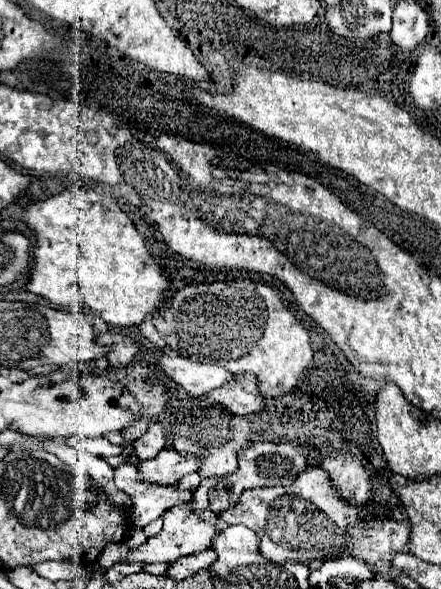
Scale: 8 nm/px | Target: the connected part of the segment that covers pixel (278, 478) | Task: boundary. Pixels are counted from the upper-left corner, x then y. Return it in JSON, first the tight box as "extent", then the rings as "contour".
{"extent":[210,443,308,513],"contour":[[[254,443],[238,453],[238,469],[232,475],[226,475],[218,481],[214,493],[210,493],[210,509],[214,513],[222,513],[242,497],[242,491],[254,487],[272,487],[272,485],[290,485],[300,471],[306,471],[308,459],[302,451],[292,447],[290,443]]]}

